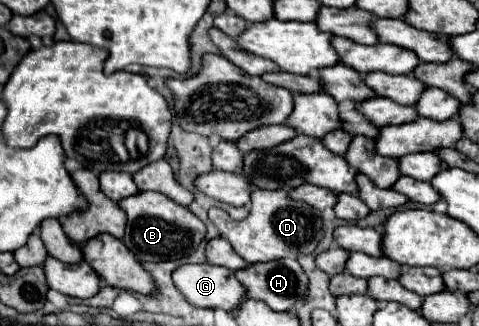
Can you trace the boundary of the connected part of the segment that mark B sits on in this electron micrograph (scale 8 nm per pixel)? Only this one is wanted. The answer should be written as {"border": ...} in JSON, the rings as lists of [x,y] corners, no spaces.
{"border":[[[156,191],[136,193],[124,201],[118,201],[118,205],[128,215],[128,225],[122,241],[142,263],[182,259],[184,255],[190,255],[200,245],[206,233],[206,225],[194,213],[190,213],[186,207],[170,201],[166,195]]]}

